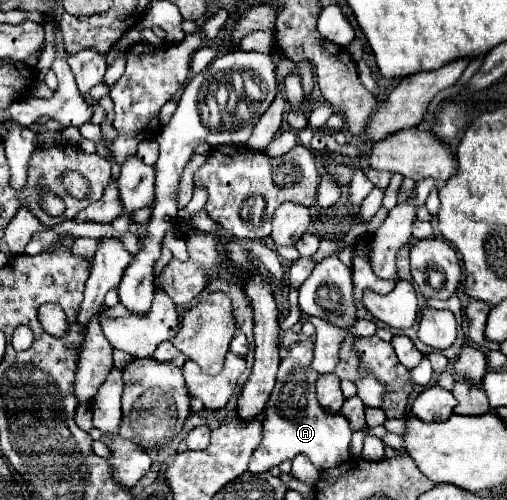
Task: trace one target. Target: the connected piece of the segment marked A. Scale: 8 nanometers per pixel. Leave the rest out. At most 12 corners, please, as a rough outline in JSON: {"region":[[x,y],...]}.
{"region":[[313,342],[293,344],[249,472],[351,458],[351,426],[315,398]]}

